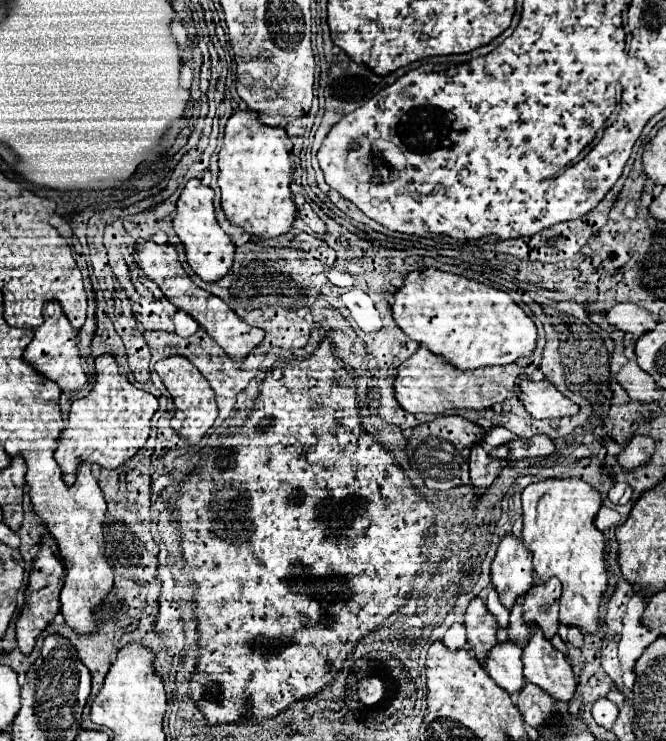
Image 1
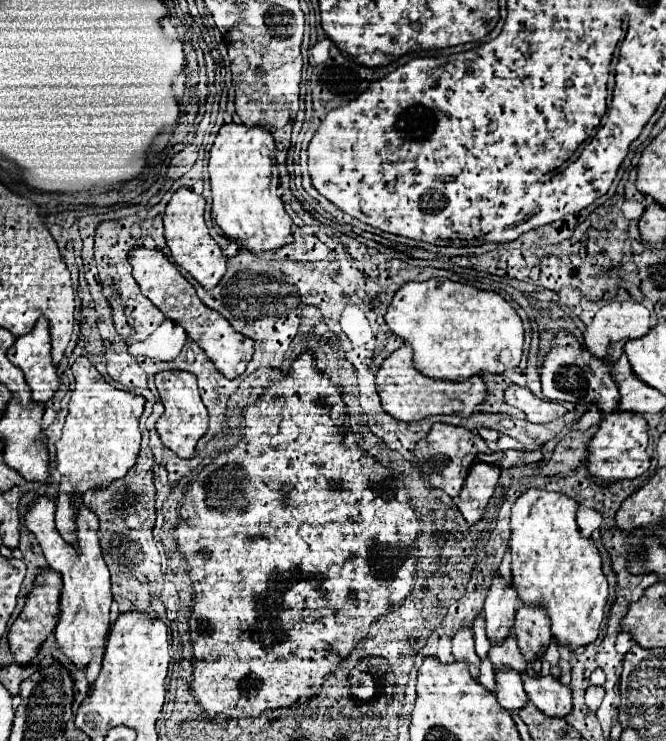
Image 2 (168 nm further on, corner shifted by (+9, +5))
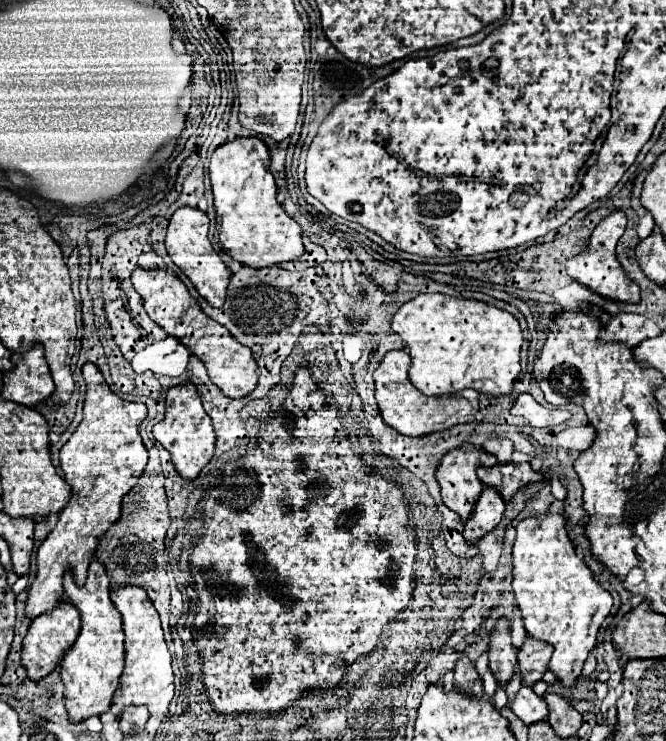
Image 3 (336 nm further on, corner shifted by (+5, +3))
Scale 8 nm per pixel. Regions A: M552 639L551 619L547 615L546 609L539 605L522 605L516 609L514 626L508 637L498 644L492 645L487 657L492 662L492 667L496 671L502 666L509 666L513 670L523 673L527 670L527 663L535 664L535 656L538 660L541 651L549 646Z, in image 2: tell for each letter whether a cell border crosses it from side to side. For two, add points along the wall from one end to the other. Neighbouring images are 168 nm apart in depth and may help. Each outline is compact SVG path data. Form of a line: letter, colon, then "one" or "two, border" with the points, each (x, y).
A: two, border (513, 630), (519, 650), (527, 662)

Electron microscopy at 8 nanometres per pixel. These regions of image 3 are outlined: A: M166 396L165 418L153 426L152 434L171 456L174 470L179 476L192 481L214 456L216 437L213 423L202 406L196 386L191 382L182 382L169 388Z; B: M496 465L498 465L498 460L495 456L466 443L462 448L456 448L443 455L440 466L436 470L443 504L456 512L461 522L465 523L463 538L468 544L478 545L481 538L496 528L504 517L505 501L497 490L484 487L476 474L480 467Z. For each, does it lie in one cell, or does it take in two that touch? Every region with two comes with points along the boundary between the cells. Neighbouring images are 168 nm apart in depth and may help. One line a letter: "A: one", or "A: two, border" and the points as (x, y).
A: one
B: two, border (484, 487), (476, 499), (474, 508), (466, 522)

